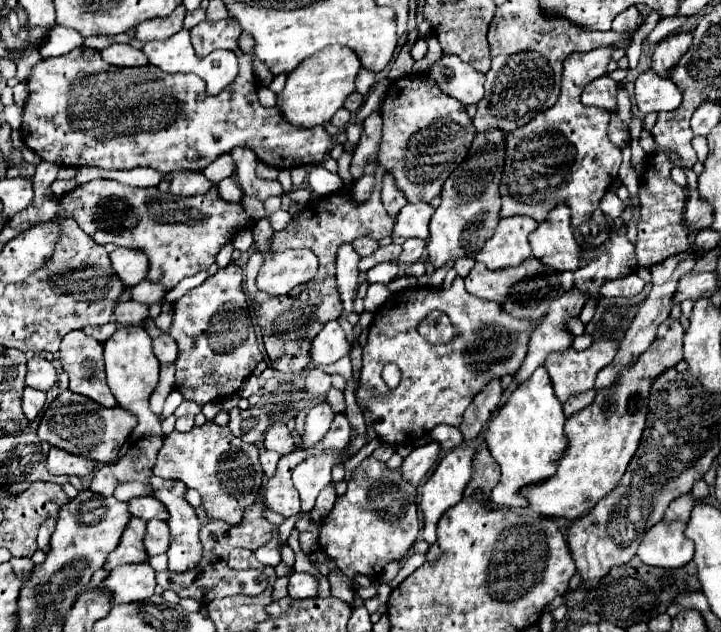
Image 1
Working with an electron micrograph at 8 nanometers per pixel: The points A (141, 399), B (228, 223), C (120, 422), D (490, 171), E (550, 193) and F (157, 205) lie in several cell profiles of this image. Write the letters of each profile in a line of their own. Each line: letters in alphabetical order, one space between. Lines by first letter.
A
B F
C
D
E

